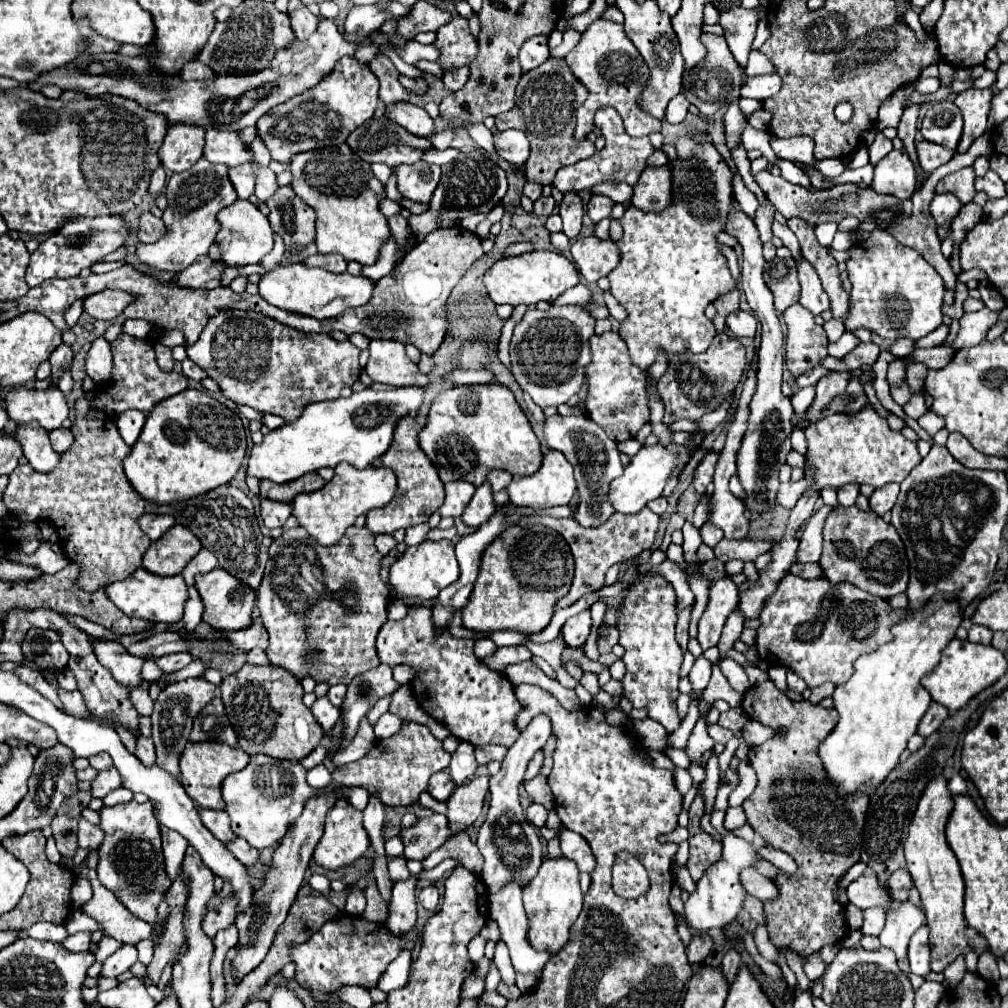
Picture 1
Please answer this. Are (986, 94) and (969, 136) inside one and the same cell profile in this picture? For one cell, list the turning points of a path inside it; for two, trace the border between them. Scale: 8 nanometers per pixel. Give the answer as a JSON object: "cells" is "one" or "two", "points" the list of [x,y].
{"cells":"one","points":[[977,113]]}

